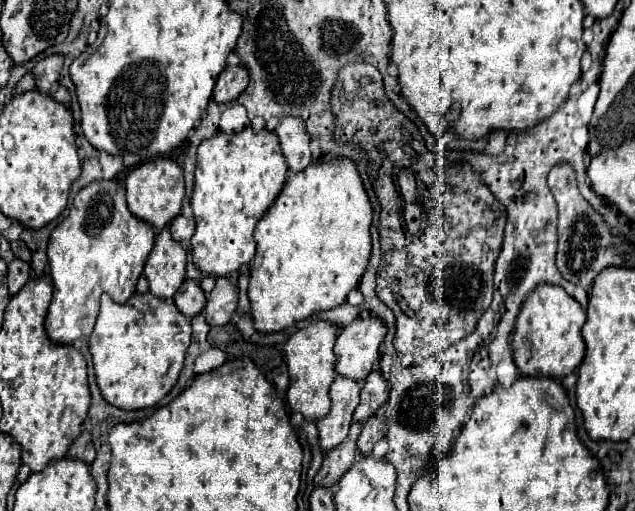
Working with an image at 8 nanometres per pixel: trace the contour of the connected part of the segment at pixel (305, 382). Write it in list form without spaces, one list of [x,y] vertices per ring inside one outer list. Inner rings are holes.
[[[314,322],[306,330],[290,336],[284,344],[284,358],[290,372],[290,386],[286,392],[292,412],[300,412],[306,420],[320,420],[330,412],[330,384],[336,378],[334,370],[334,342],[336,328],[330,322]]]

